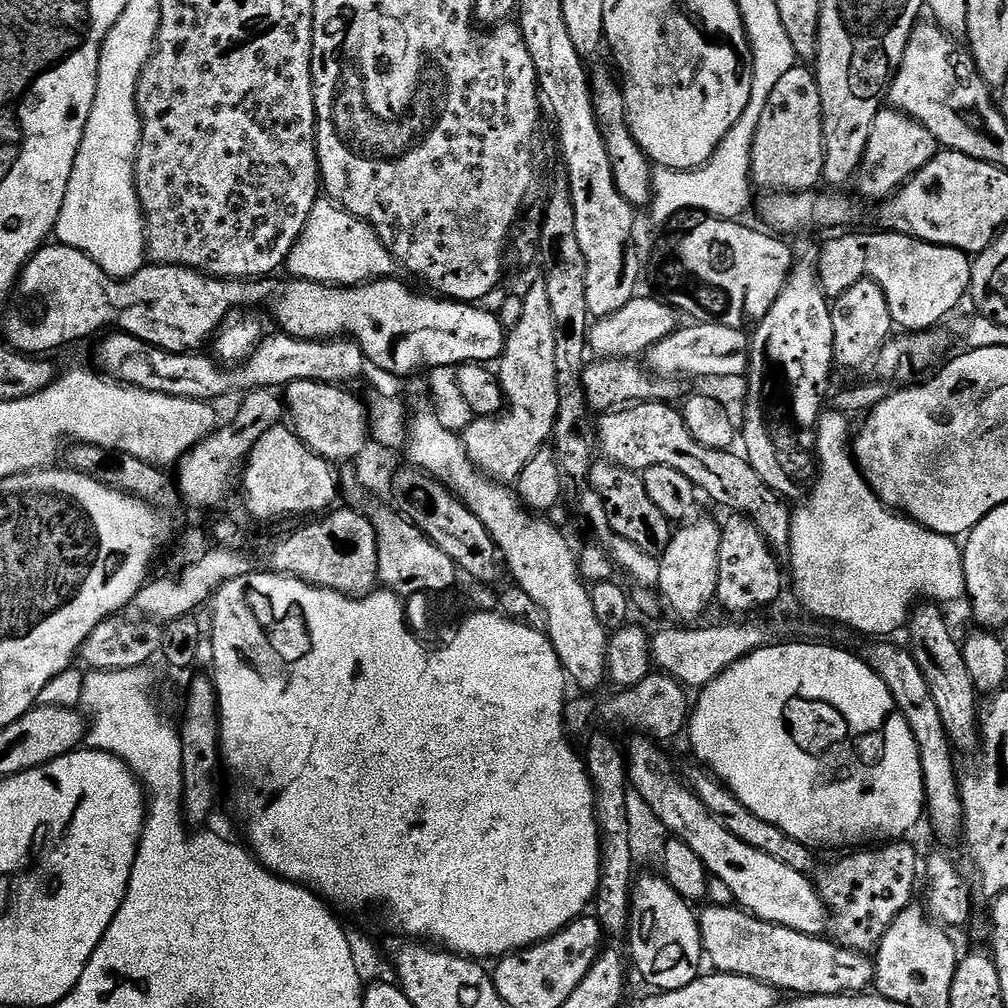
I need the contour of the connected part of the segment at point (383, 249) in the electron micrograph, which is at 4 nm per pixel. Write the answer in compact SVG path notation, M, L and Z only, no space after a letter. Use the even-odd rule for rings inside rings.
M327 198L317 200L314 210L310 210L304 233L286 261L286 268L292 271L295 279L333 286L355 286L382 280L393 275L392 267L392 255L372 225L367 220L352 216Z

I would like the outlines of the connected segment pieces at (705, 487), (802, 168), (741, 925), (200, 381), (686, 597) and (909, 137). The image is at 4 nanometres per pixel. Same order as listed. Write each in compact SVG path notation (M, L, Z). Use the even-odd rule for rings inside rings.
M645 402L601 415L600 424L598 420L599 451L601 448L609 461L629 472L643 474L650 466L661 464L686 474L692 485L703 495L705 492L714 503L732 508L728 510L756 524L773 552L787 553L792 529L789 505L758 478L758 470L754 470L743 455L735 456L732 450L710 450L702 446L702 442L694 442L694 434L690 434L683 415L672 408L675 407L668 402Z
M781 86L766 98L766 110L762 110L762 122L758 122L758 134L754 134L754 146L750 166L752 182L765 193L806 192L821 183L824 174L824 119L820 89L788 88Z
M739 907L708 908L699 913L704 956L718 972L761 980L781 993L801 996L851 996L873 987L876 965L867 955L841 948L824 936L807 936L760 920ZM708 908L708 909L707 909Z
M119 334L112 336L100 348L100 364L109 377L119 378L132 386L145 388L148 392L165 392L168 396L178 398L190 398L191 400L206 400L217 402L223 396L228 396L231 392L247 394L256 391L258 388L270 388L273 390L283 389L289 384L299 380L317 380L320 384L335 384L337 386L348 386L351 380L356 380L366 369L364 352L359 344L351 338L333 338L330 340L299 340L293 336L275 334L267 335L259 344L255 352L252 353L243 363L235 366L225 366L220 360L211 355L193 354L191 352L163 352L161 348L154 348L151 344L146 344L136 336Z
M693 518L681 523L673 531L672 541L666 547L660 562L659 595L663 603L677 616L679 623L692 626L704 616L708 607L713 607L718 590L718 546L720 545L719 523Z
M882 110L874 118L874 126L870 130L870 138L868 145L864 151L864 160L860 163L858 173L858 184L860 180L860 192L868 200L876 200L875 202L883 202L889 196L900 191L900 188L907 182L912 175L918 170L922 170L922 166L926 166L926 162L930 162L938 151L938 145L935 138L930 134L930 130L926 130L917 120L911 116L905 116L902 112L895 110Z

